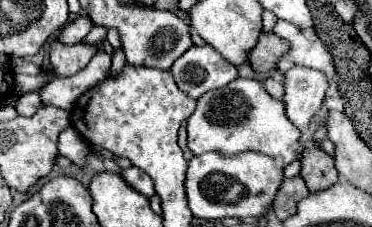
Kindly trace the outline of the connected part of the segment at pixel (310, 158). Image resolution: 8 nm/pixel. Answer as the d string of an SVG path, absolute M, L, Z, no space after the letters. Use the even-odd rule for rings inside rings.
M317 144L307 148L301 158L301 178L305 180L309 192L321 192L337 182L339 172L335 170L333 156L325 154Z

